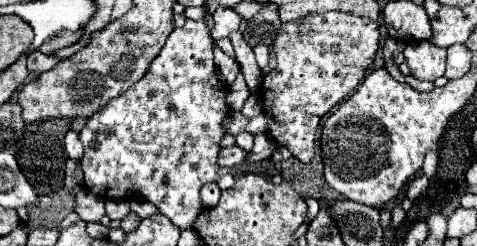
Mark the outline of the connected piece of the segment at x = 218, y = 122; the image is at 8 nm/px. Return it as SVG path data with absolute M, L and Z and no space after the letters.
M187 20L183 28L175 28L159 56L151 62L147 74L135 82L125 94L113 98L107 106L95 112L85 128L79 132L85 154L81 158L81 168L85 176L85 186L89 192L121 200L121 198L143 198L157 206L157 210L169 216L175 226L187 230L193 226L195 218L203 210L201 186L215 182L219 174L217 156L221 152L219 142L225 136L225 118L229 106L225 102L227 86L217 80L213 64L213 40L205 22Z

